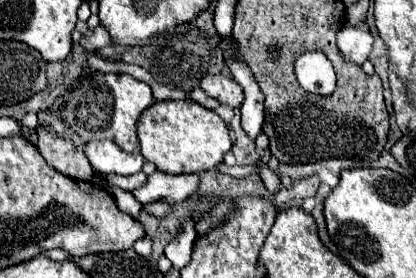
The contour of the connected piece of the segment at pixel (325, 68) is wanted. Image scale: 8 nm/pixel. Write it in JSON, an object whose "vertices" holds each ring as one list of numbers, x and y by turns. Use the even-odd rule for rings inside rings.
{"vertices":[[305,52,295,60,295,74,299,84,319,96,333,94,333,66,323,52]]}

